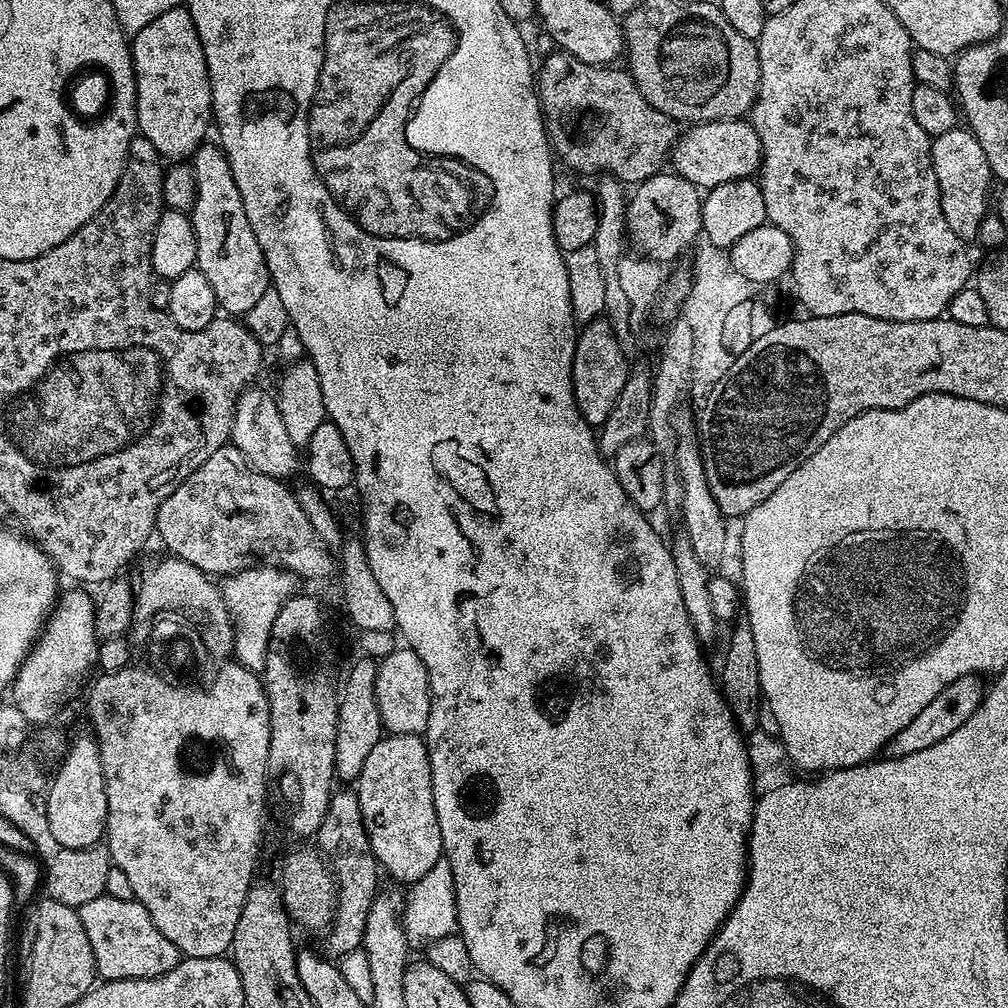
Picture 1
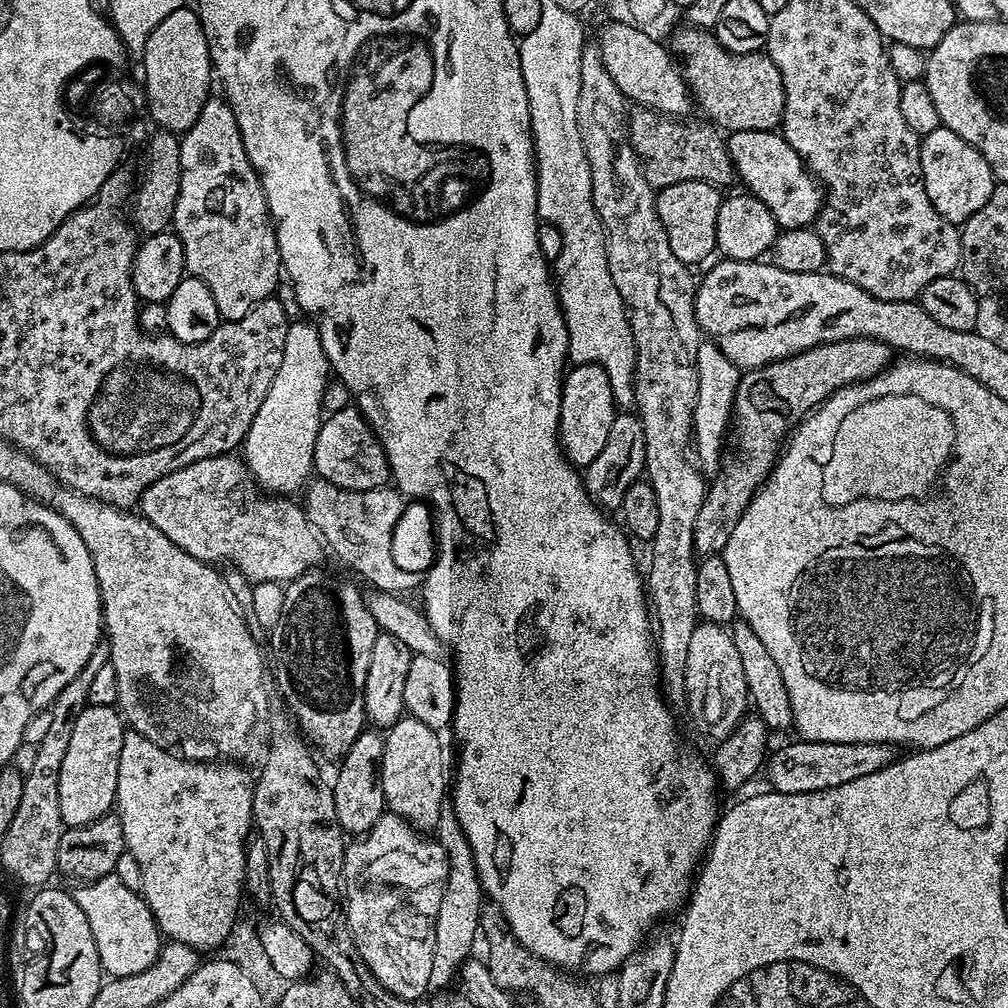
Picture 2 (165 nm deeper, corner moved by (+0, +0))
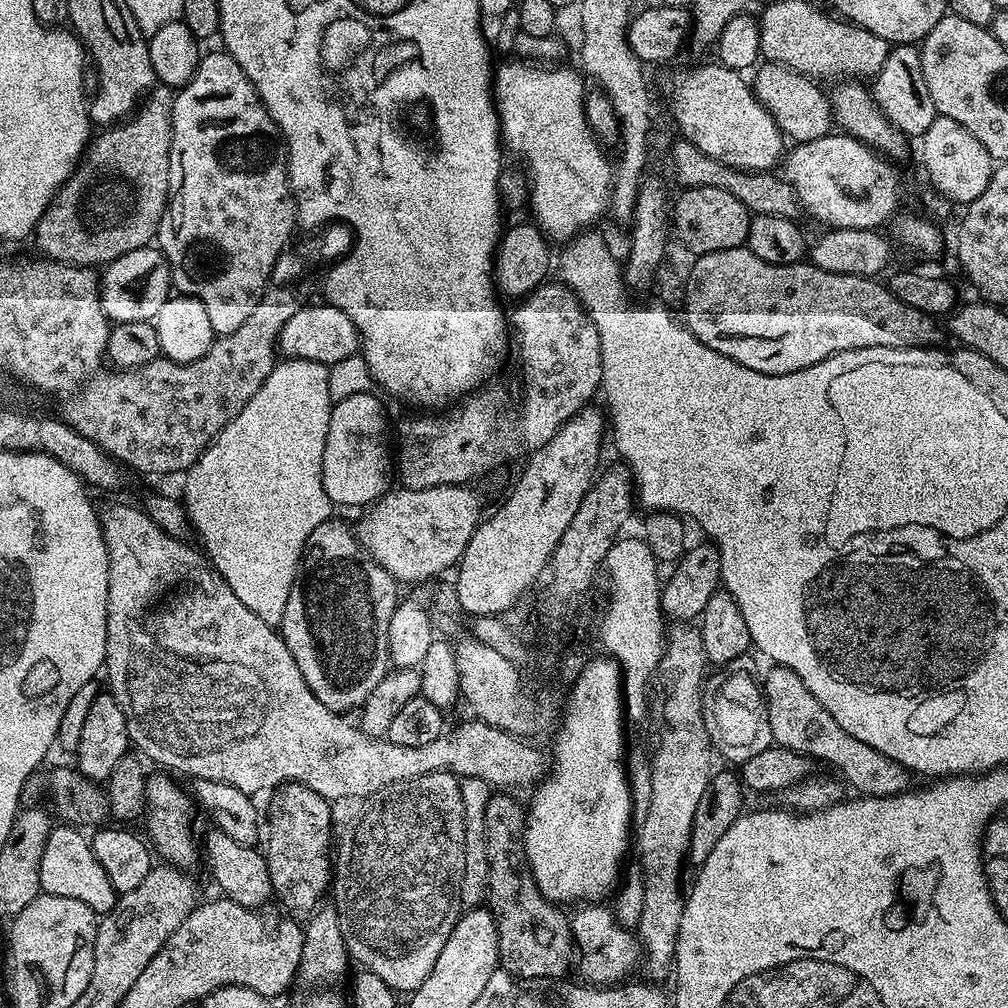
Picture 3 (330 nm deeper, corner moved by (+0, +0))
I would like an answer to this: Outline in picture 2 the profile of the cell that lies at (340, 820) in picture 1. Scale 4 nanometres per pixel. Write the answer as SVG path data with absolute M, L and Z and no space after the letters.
M380 730L360 732L358 738L354 738L354 746L350 746L348 753L339 761L340 769L336 772L336 780L331 781L334 810L338 814L338 822L345 833L356 838L369 832L374 822L378 822L378 818L386 812L380 785L380 763L384 753L384 738L385 733Z

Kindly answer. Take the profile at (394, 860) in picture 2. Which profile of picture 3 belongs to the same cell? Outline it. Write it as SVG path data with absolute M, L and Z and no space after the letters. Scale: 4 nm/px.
M431 772L425 776L419 776L418 778L410 778L406 782L394 782L390 786L386 786L382 790L378 790L374 795L367 797L363 801L364 813L356 820L356 825L349 830L348 836L339 837L338 847L334 852L334 875L332 877L332 883L330 885L331 891L336 892L334 897L334 903L338 910L338 918L340 919L340 925L342 926L342 934L344 935L344 941L348 947L349 957L353 961L356 960L360 963L359 967L366 972L373 972L378 974L378 978L382 978L382 982L386 982L386 986L390 986L393 992L397 994L411 994L418 990L418 986L422 986L422 982L426 982L426 978L430 978L430 970L434 970L434 962L438 962L438 954L442 954L442 946L446 946L446 938L450 938L450 930L454 930L454 926L460 921L462 915L462 905L460 900L460 887L462 886L463 870L466 869L465 857L466 857L466 837L465 837L465 823L463 822L463 806L462 795L459 789L460 781L457 777L453 776L451 772Z

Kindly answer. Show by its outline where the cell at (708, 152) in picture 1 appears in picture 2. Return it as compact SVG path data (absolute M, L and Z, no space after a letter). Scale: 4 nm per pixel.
M742 130L731 133L726 143L738 180L772 211L781 229L815 225L824 206L825 193L820 181L809 172L804 159L796 153L794 146L790 146L790 142L786 142L784 135L776 130Z

